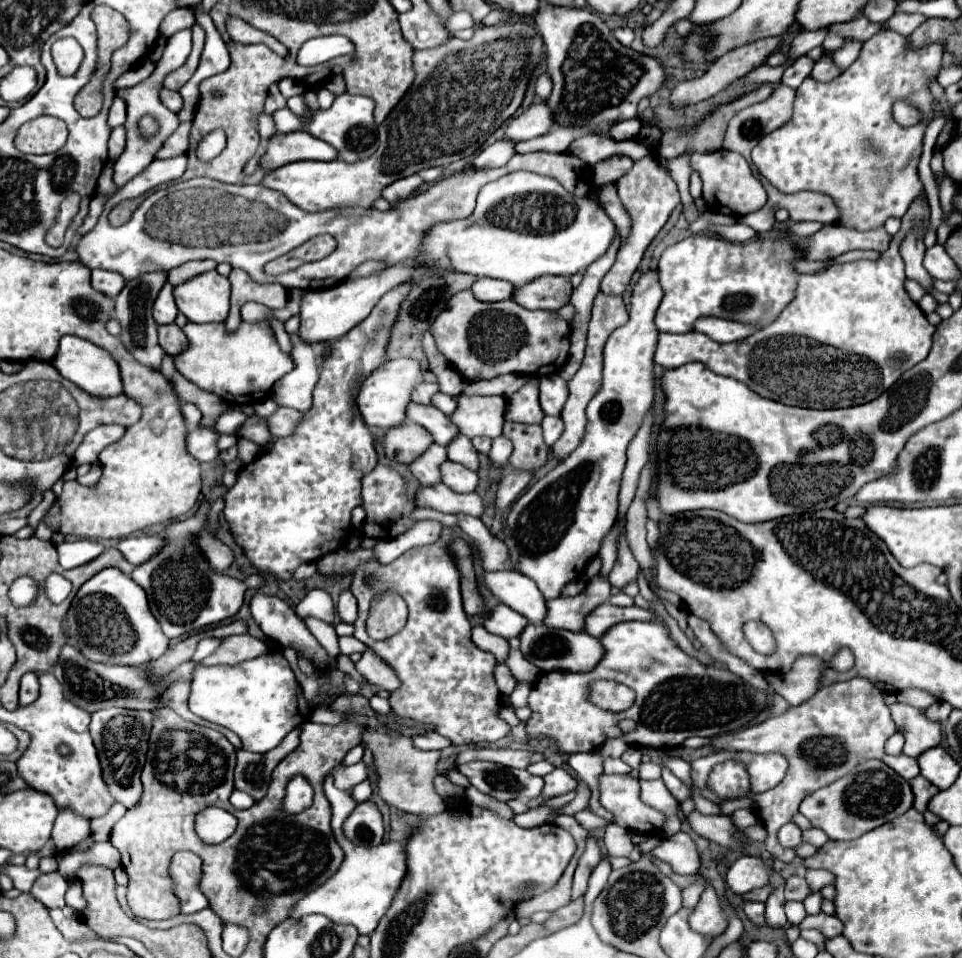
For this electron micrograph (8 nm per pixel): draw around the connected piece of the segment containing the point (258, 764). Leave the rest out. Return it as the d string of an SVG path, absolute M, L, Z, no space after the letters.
M293 729L275 749L267 753L251 753L237 751L237 767L235 767L235 789L249 793L255 801L261 801L271 783L271 773L277 763L291 753L299 745L301 729Z

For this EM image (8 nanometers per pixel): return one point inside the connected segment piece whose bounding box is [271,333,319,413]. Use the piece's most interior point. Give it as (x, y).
(294, 391)

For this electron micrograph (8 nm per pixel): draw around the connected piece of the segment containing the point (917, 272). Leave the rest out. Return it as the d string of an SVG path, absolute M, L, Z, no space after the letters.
M913 231L905 237L901 243L901 257L905 261L905 275L913 281L917 281L927 293L933 289L933 277L927 273L923 267L923 257L925 257L925 245L923 245L923 235L921 231Z

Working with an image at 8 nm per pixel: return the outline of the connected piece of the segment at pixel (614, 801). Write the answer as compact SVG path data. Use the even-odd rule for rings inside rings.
M629 775L599 777L601 805L615 815L615 823L628 831L651 834L663 827L663 815L639 799L639 781Z

